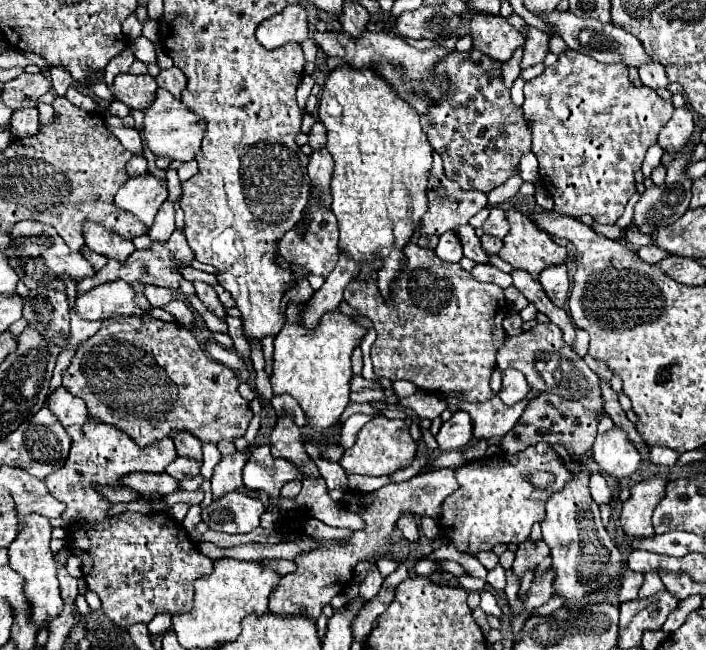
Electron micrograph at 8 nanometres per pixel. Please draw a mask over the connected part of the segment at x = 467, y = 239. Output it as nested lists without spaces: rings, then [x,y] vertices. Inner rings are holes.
[[[470,224],[458,226],[456,234],[462,238],[462,246],[464,246],[464,256],[466,258],[474,260],[476,264],[490,264],[490,254],[484,252],[484,248],[480,244],[480,238],[476,236],[476,232],[474,232],[474,228]]]

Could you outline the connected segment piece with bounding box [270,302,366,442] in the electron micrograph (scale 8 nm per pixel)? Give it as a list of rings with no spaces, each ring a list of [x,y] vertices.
[[[290,302],[286,314],[286,326],[274,338],[274,370],[270,376],[274,394],[290,394],[298,400],[306,414],[306,426],[316,434],[316,442],[322,442],[326,428],[340,420],[340,414],[350,402],[350,356],[356,346],[362,344],[366,328],[356,324],[354,318],[342,314],[340,310],[322,314],[316,328],[308,330],[302,324],[306,304]]]

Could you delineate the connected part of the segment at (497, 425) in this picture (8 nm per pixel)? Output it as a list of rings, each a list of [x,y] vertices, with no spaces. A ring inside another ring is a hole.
[[[532,390],[522,402],[514,406],[506,406],[498,396],[486,402],[462,402],[458,406],[460,410],[466,410],[472,416],[474,422],[474,438],[488,438],[488,440],[498,440],[502,434],[506,434],[514,422],[522,416],[522,410],[526,410],[528,402],[538,396],[536,390]]]

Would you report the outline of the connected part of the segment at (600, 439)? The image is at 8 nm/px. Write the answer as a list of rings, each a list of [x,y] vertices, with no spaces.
[[[614,426],[608,432],[596,436],[592,456],[602,472],[616,478],[632,476],[642,460],[638,448],[620,426]]]

